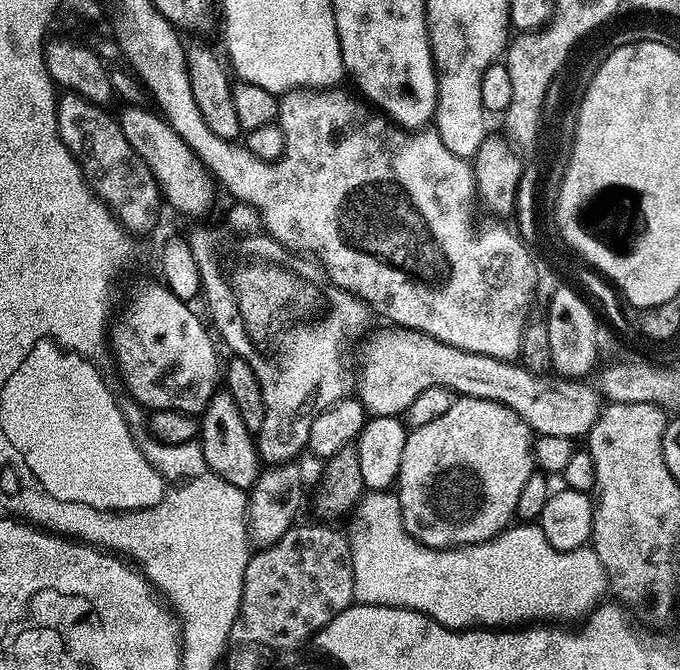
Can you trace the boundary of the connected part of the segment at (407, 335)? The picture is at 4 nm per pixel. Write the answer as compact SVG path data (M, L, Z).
M389 327L389 332L380 332L368 344L364 352L364 365L358 368L358 399L364 404L364 411L369 417L400 416L407 413L410 402L422 394L422 390L446 388L457 397L486 398L499 404L505 404L518 418L528 423L537 437L557 435L575 441L576 436L587 437L588 431L596 421L598 403L596 392L588 384L580 384L576 378L561 378L556 374L537 374L524 367L523 363L512 360L490 358L486 354L463 352L460 348L450 346L446 342L438 342L438 338L427 336L425 332L409 328Z

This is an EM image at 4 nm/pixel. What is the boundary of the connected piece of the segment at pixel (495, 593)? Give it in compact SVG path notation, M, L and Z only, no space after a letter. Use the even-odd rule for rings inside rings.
M385 490L383 492L365 491L360 497L354 511L351 513L352 525L346 528L348 545L352 547L352 565L354 566L354 594L356 595L355 603L373 604L374 606L390 606L391 608L409 608L415 612L421 612L430 617L434 622L438 622L447 628L495 628L503 629L505 626L518 626L523 622L572 622L575 616L583 617L592 611L597 604L601 603L600 596L610 588L610 581L606 570L602 566L602 558L591 546L582 548L568 548L557 546L548 539L548 533L543 527L536 522L520 522L515 526L509 526L496 536L491 536L488 540L480 544L468 544L464 548L428 548L420 544L417 540L409 535L404 529L400 503L396 497L395 491Z

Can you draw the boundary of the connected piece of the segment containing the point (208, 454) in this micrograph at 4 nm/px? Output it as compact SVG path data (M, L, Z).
M226 390L217 391L212 397L212 401L204 407L202 415L199 417L200 434L198 443L204 451L205 462L209 469L214 470L226 482L234 486L250 490L258 478L262 461L260 453L256 447L254 434L246 430L246 424L238 415L238 406L234 406L234 398Z

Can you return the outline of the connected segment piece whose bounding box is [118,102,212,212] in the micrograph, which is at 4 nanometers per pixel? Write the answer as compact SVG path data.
M128 102L118 112L120 129L126 134L126 142L134 146L138 158L150 166L160 188L160 195L172 208L180 212L204 212L212 204L212 186L209 175L204 171L203 164L192 150L182 142L182 138L170 127L167 120L155 111L147 112L139 108L139 103Z

